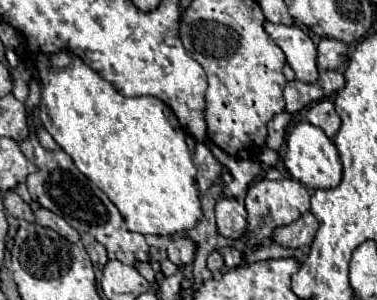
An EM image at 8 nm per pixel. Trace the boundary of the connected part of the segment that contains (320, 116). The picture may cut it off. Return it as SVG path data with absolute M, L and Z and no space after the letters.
M321 100L321 102L313 104L307 110L307 122L321 128L327 134L327 138L333 138L341 126L341 118L337 116L333 102L329 102L329 100Z

